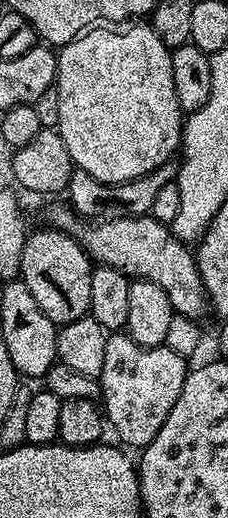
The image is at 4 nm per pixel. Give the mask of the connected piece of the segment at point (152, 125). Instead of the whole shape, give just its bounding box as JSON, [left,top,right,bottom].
[54,23,182,185]

